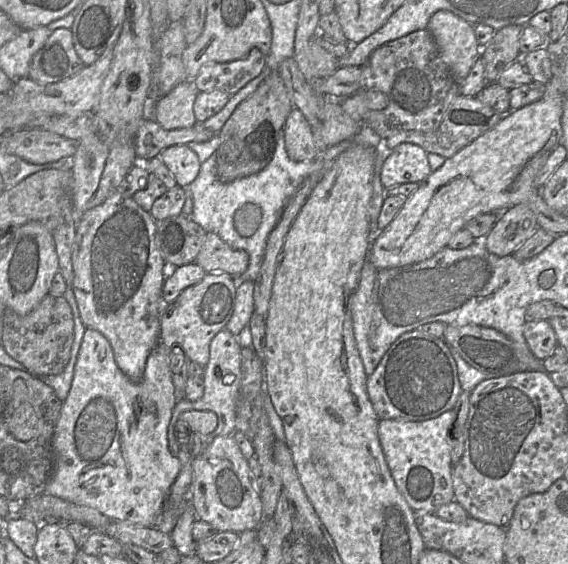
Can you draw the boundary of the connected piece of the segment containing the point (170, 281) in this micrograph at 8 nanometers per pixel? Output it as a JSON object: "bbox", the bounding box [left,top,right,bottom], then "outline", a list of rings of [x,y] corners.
{"bbox":[162,262,205,304],"outline":[[[195,262],[169,267],[162,288],[163,304],[172,302],[185,288],[200,282],[205,274]]]}

